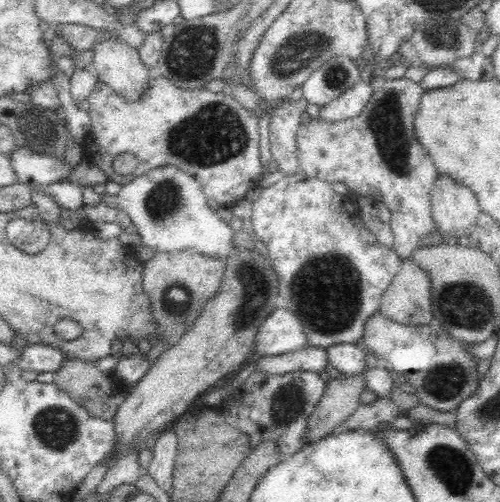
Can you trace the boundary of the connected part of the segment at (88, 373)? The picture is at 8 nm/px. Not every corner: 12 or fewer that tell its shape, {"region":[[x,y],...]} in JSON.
{"region":[[72,357],[53,383],[92,415],[110,420],[112,377]]}

